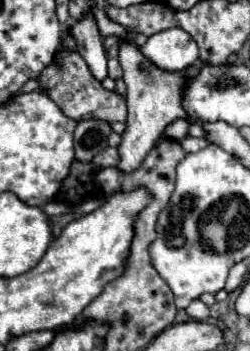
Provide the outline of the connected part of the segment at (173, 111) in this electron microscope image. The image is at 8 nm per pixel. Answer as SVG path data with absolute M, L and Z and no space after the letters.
M127 40L121 44L119 50L119 62L123 68L123 82L127 86L127 128L121 134L121 144L117 146L119 152L119 164L117 170L121 174L133 172L141 166L141 160L149 154L149 150L157 144L157 140L163 136L163 130L177 118L185 118L185 112L181 108L183 100L183 86L189 76L195 76L199 72L199 66L191 66L181 72L165 72L151 64L135 46L133 40Z

